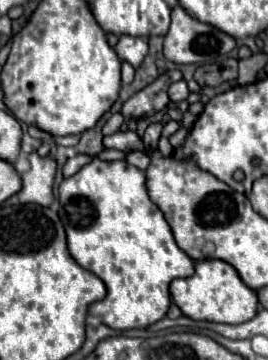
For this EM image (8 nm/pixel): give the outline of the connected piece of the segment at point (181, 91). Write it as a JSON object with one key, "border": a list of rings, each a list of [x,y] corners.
{"border":[[[185,80],[173,82],[173,84],[169,86],[169,98],[171,98],[171,102],[181,102],[181,100],[185,100],[187,96],[189,96],[189,90],[187,90]]]}

